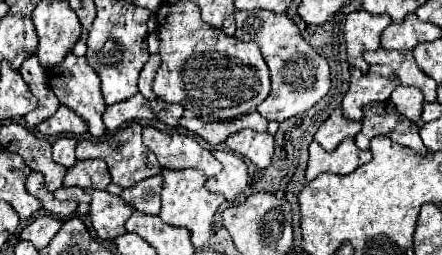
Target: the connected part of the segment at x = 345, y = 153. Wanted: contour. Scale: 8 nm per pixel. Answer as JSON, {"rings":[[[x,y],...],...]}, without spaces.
{"rings":[[[344,139],[344,143],[340,143],[338,149],[334,149],[332,153],[324,151],[316,141],[312,141],[308,151],[310,159],[306,167],[306,181],[312,181],[320,173],[352,173],[362,163],[368,163],[372,157],[370,151],[360,151],[354,145],[354,139]]]}

